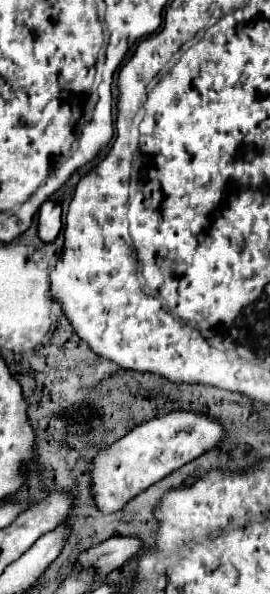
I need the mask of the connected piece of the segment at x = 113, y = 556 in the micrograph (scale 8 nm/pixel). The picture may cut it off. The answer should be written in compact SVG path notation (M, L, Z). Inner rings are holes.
M115 536L105 542L101 542L95 548L89 548L79 556L81 566L95 566L97 578L107 576L111 570L121 568L125 562L129 562L137 552L143 548L143 540L135 536Z

